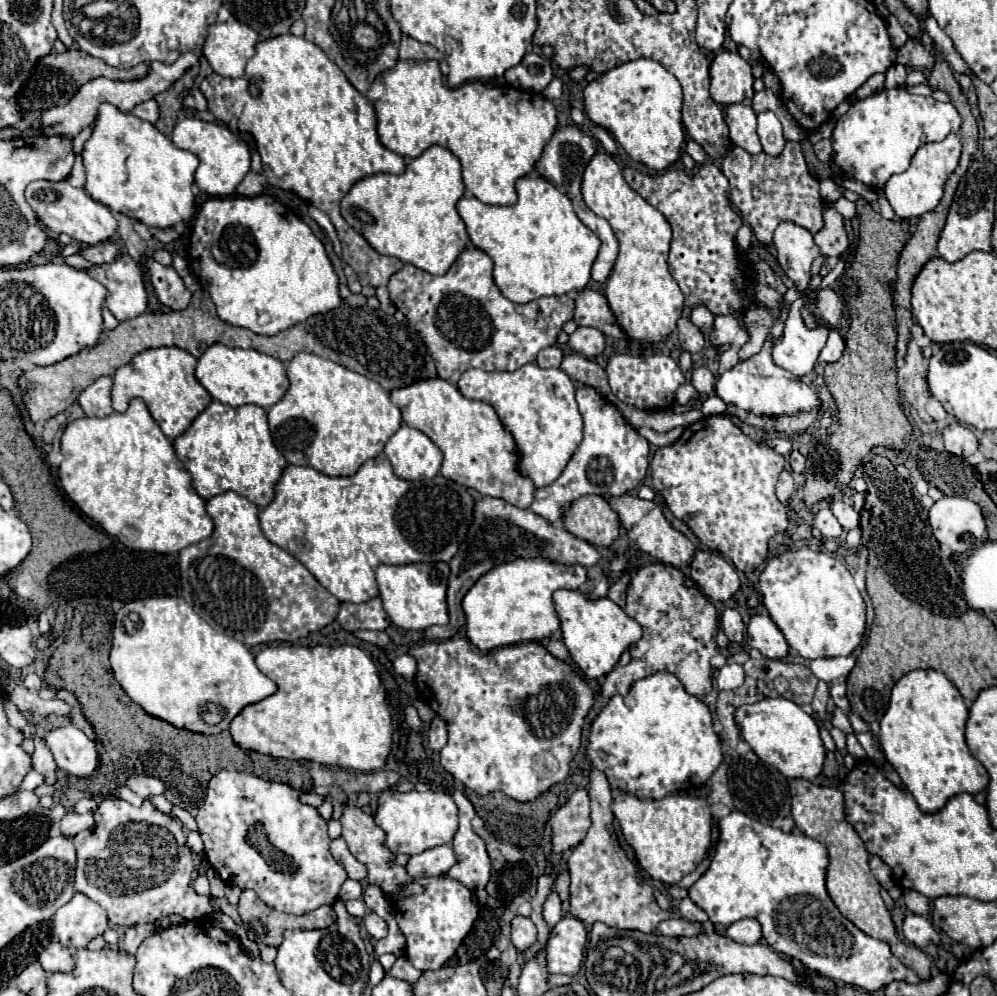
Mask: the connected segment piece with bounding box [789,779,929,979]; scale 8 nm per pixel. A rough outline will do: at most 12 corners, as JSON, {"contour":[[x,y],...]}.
{"contour":[[793,779],[791,813],[825,843],[827,891],[841,915],[921,979],[923,951],[897,949],[893,919],[847,823],[843,793]]}

